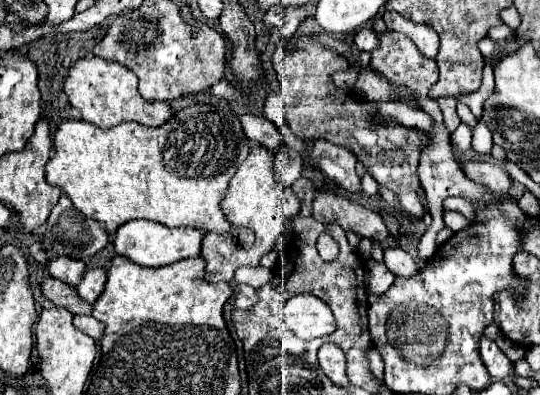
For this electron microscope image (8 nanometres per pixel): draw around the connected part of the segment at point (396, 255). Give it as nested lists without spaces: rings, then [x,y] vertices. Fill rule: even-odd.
[[[388,247],[384,249],[384,265],[398,277],[410,277],[410,275],[416,275],[418,265],[414,263],[414,259],[400,247]]]

